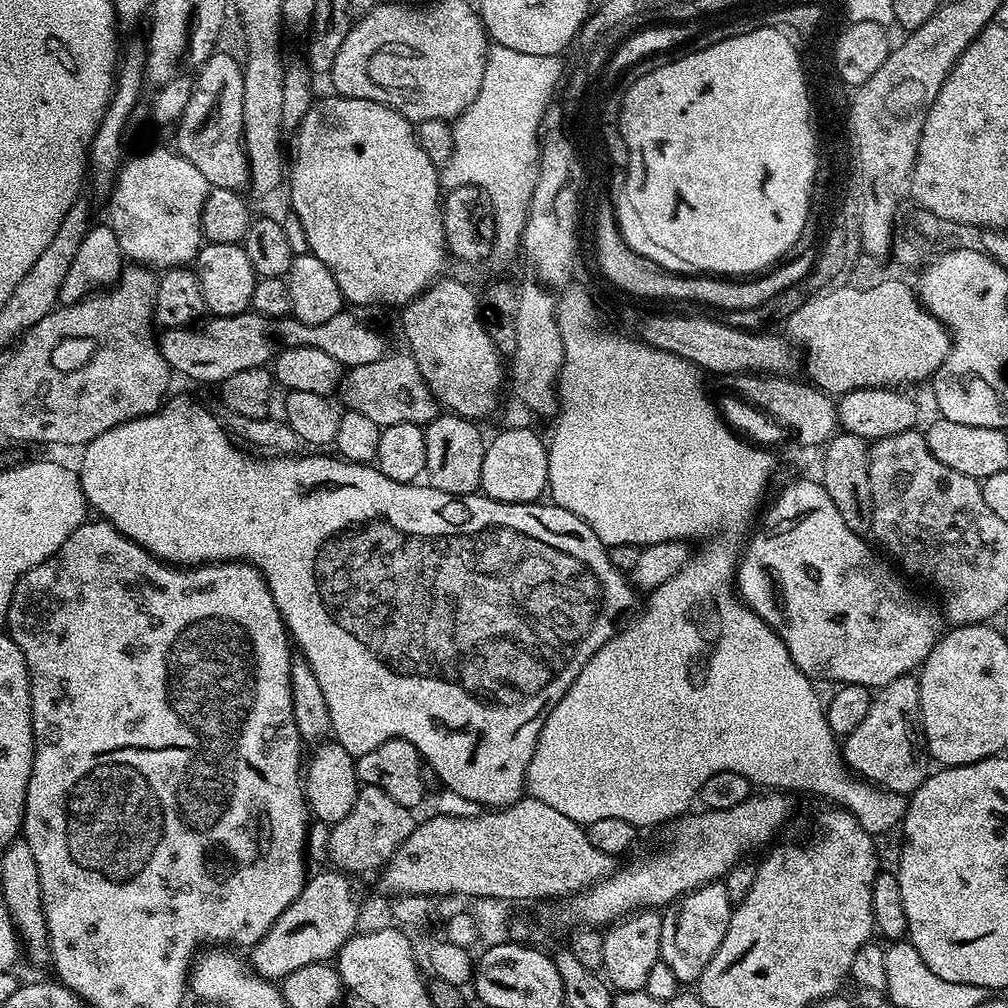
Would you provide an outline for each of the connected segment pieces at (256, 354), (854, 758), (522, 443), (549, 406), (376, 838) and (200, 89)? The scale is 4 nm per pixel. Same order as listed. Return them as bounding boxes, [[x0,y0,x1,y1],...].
[[158,310,389,386],[842,675,930,794],[480,427,548,504],[510,280,564,418],[328,785,418,874],[175,50,249,192]]

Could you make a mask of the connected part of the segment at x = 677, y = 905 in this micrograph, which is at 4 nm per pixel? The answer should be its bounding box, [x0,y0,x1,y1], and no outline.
[660,882,733,986]

